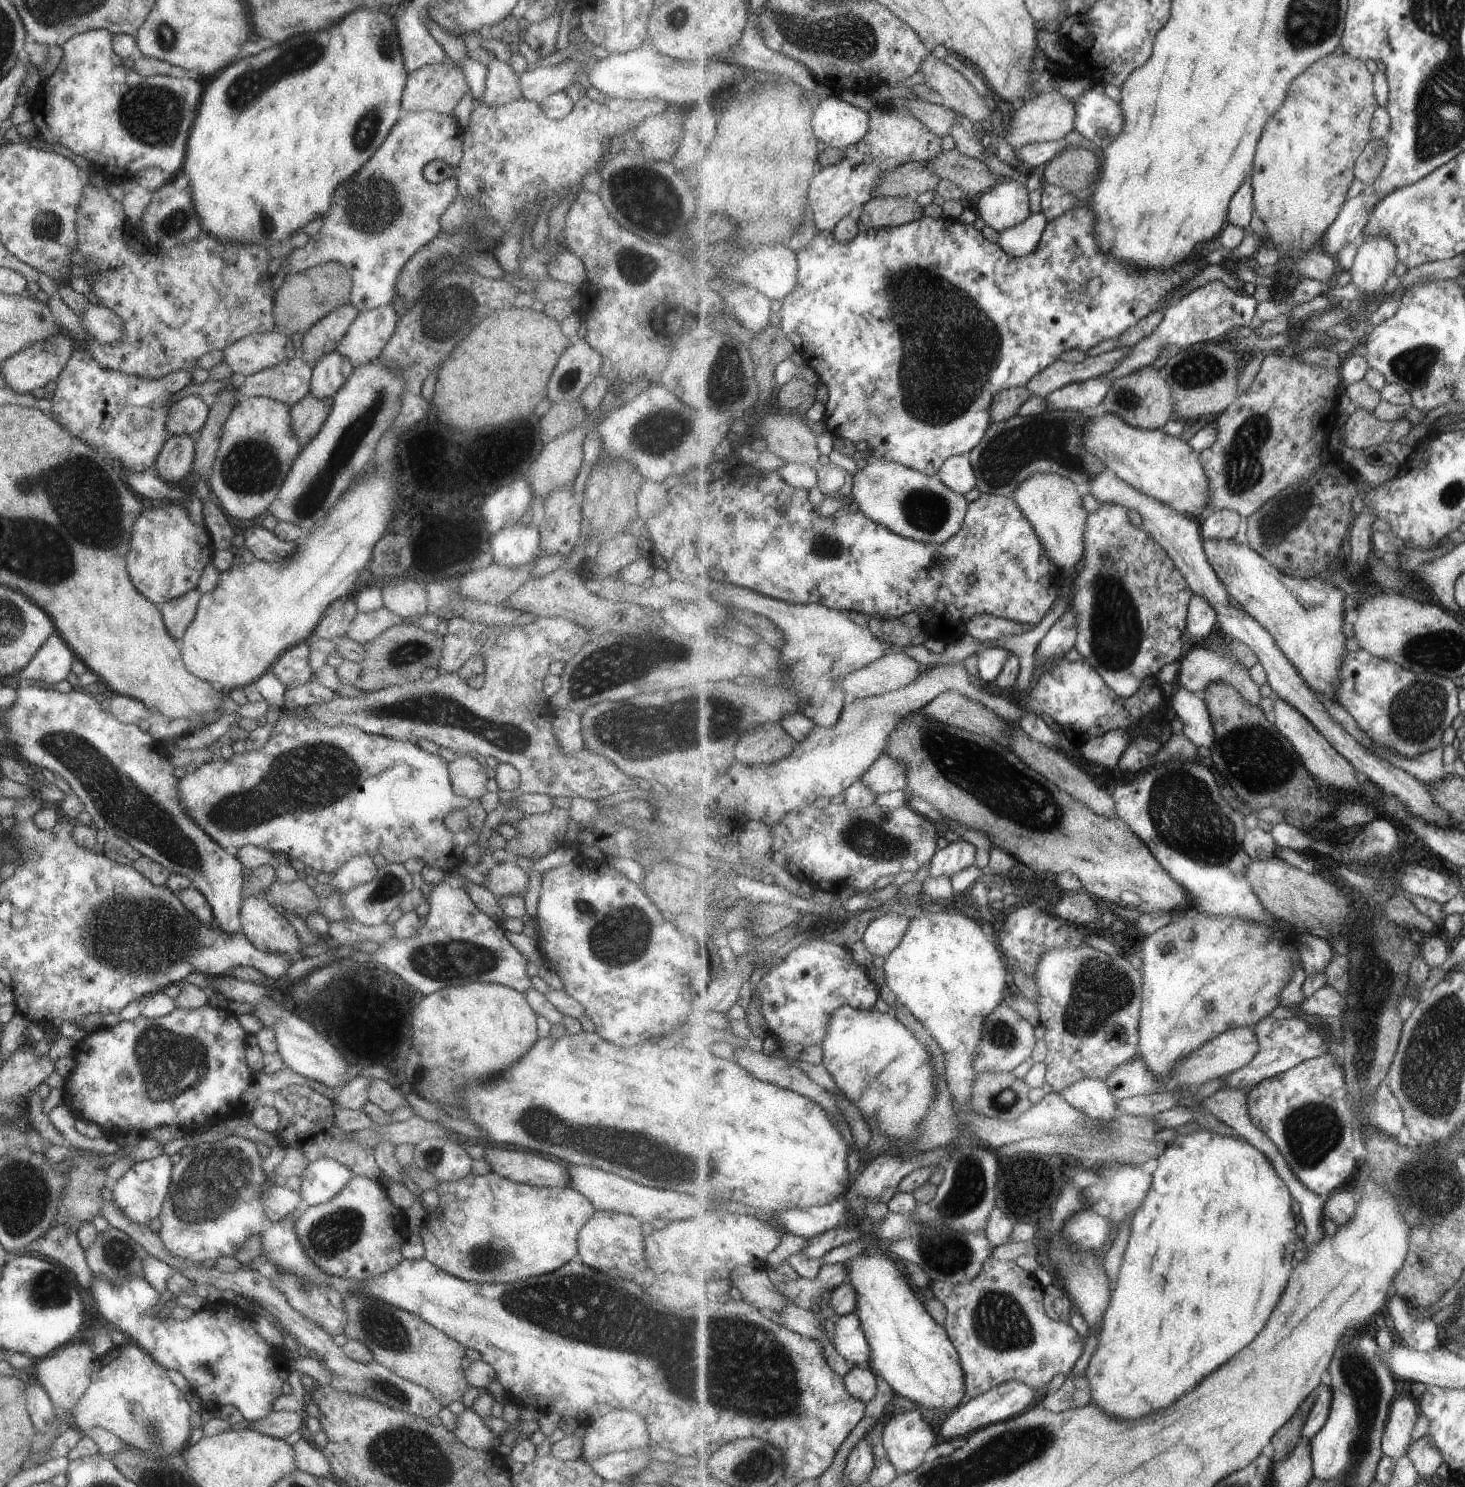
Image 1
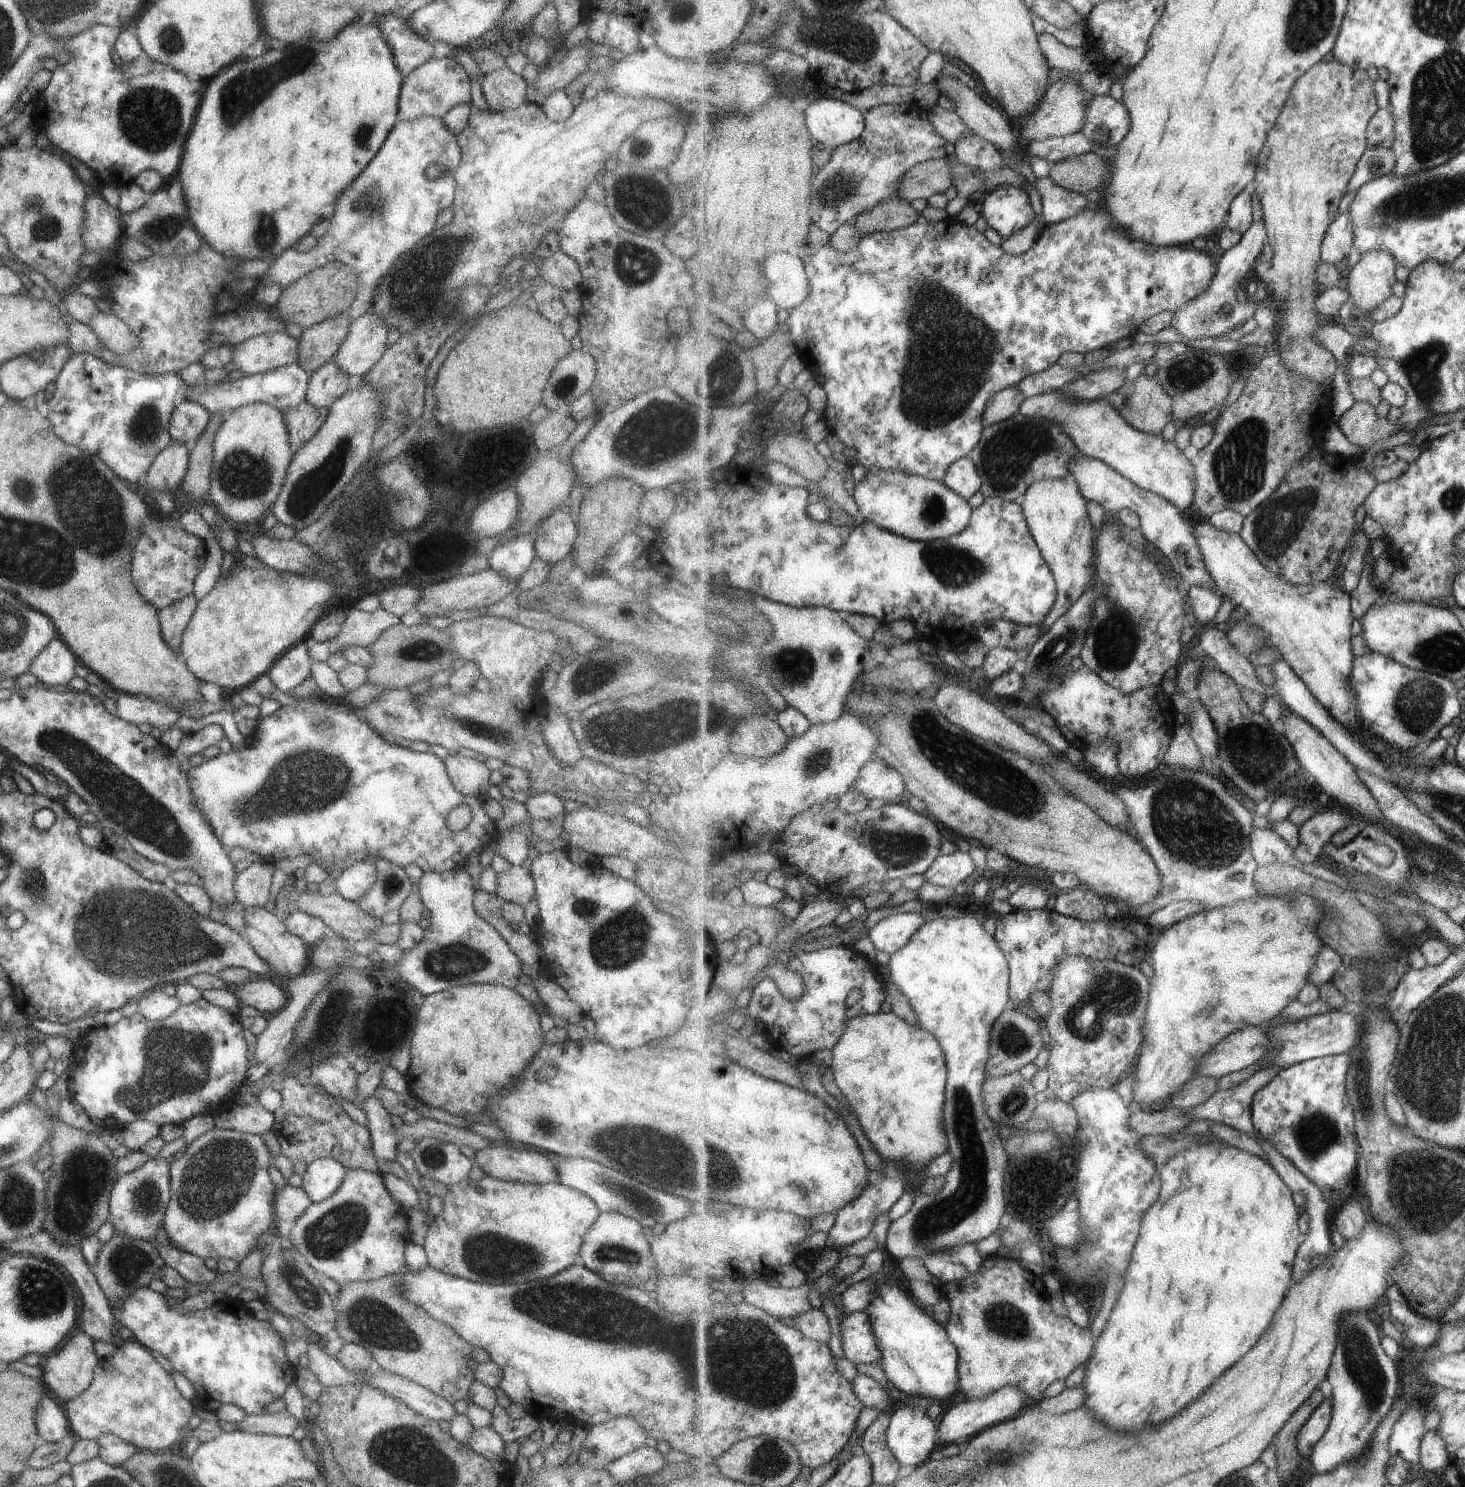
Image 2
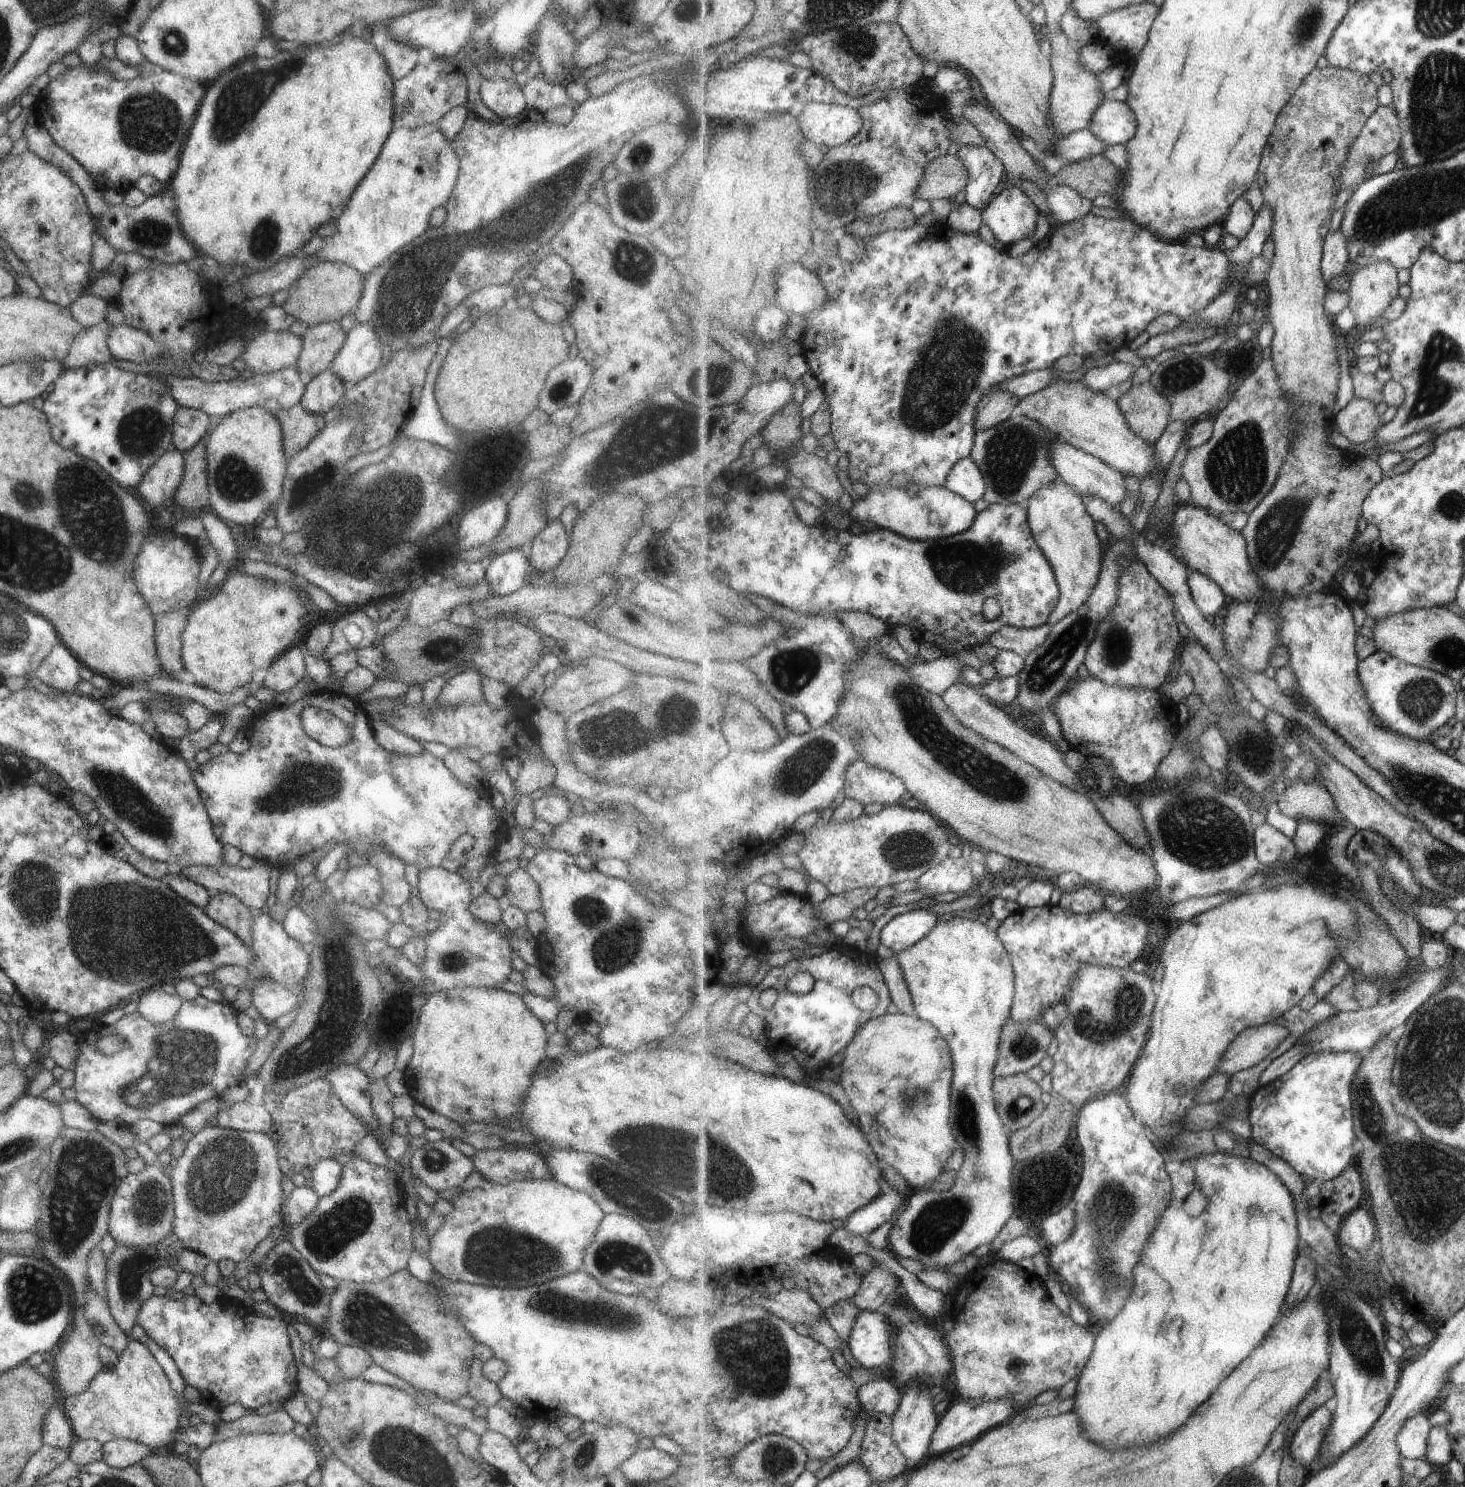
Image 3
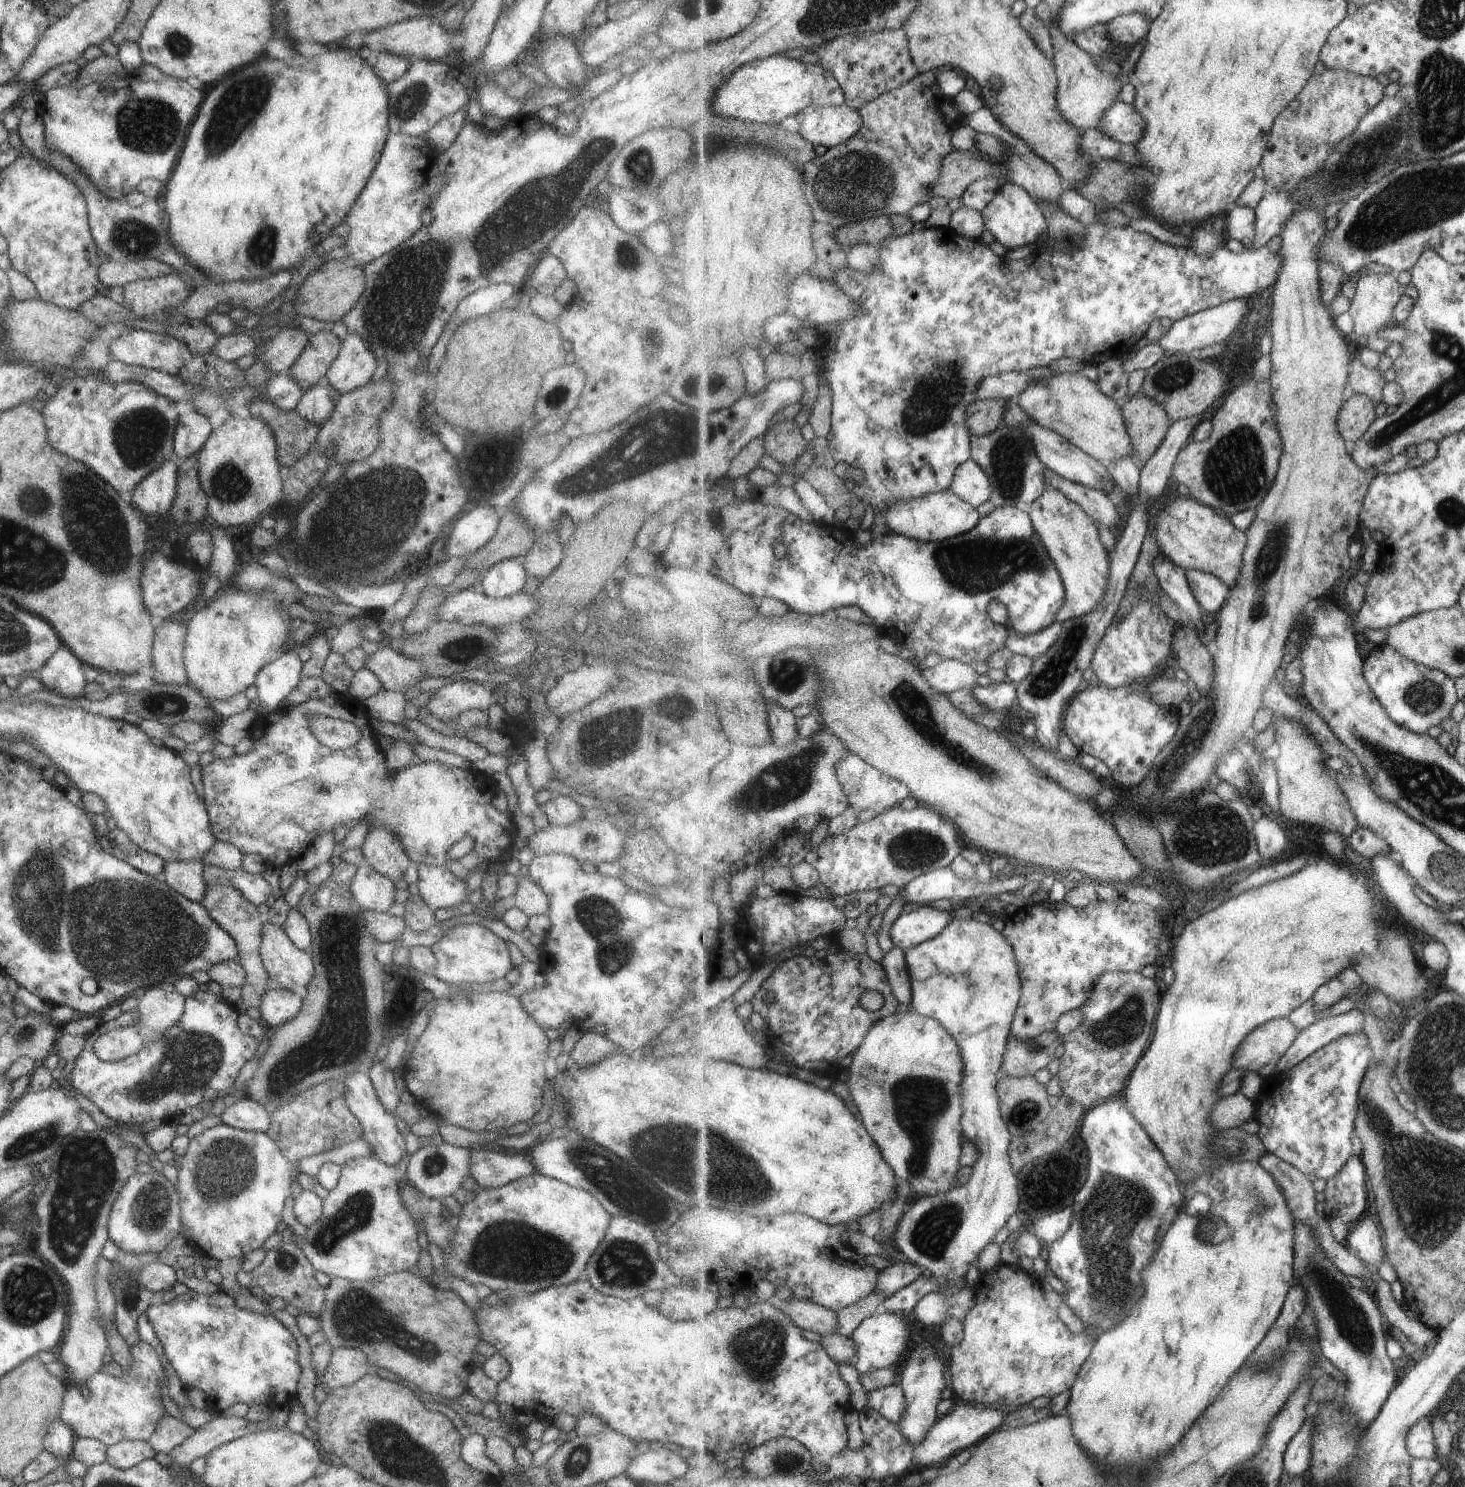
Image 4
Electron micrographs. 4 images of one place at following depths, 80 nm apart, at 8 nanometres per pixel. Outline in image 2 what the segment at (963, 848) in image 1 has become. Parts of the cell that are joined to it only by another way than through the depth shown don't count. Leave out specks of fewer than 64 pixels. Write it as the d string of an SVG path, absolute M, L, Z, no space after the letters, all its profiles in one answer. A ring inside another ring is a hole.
M957 850L951 855L939 855L923 878L933 885L954 889L961 882L965 882L975 870L980 871L973 858L968 853Z

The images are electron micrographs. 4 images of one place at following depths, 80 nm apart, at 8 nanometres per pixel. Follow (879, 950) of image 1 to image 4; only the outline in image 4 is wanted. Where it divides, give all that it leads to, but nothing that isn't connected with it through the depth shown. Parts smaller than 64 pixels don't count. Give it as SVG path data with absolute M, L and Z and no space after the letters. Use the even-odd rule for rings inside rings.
M921 905L907 913L901 912L889 935L895 947L908 951L941 934L953 920L951 911Z

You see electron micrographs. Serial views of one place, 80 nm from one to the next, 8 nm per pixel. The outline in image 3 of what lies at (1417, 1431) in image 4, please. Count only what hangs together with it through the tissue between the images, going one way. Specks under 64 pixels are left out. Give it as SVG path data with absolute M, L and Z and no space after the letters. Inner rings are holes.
M1425 1414L1409 1419L1398 1434L1398 1445L1407 1459L1425 1459L1428 1456L1428 1444L1431 1422Z

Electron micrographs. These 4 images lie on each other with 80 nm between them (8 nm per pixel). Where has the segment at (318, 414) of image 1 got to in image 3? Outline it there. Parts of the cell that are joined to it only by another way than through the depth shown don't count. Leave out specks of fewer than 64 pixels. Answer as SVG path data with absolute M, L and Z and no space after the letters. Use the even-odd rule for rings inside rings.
M298 404L271 412L279 425L282 453L287 460L309 444L309 441L324 427L327 419L323 415L312 415L304 411Z

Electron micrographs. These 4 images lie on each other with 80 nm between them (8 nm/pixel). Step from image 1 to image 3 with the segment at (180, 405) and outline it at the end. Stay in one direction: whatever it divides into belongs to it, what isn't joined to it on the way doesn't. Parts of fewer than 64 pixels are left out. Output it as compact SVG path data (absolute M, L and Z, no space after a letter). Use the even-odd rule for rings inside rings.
M177 407L172 416L171 446L180 453L189 451L191 447L211 432L209 418L200 410Z

